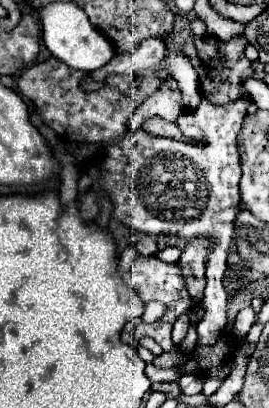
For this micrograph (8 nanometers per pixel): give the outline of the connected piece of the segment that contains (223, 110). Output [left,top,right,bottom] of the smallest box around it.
[17,39,251,345]

